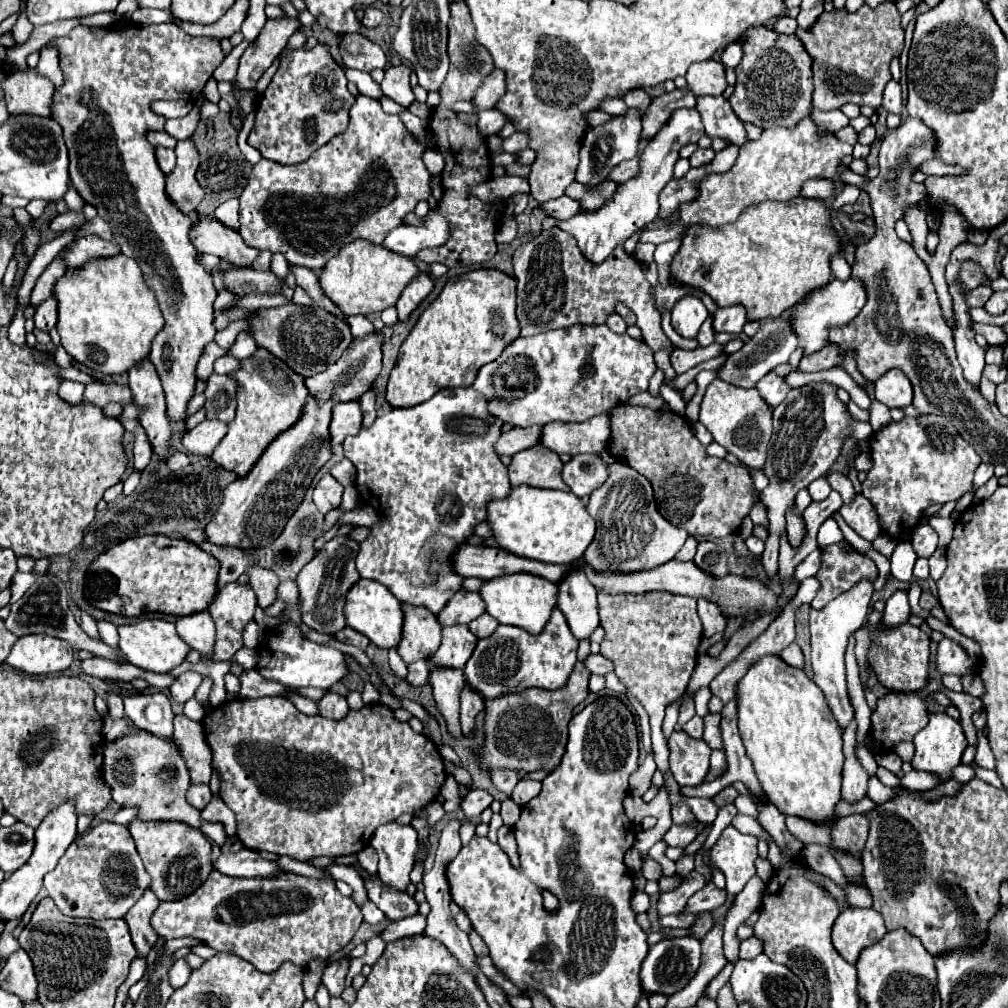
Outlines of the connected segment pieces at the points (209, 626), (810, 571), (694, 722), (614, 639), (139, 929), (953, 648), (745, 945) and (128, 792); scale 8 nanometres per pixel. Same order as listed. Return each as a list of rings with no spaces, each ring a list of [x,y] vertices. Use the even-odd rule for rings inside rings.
[[[198,611],[196,615],[178,617],[176,629],[178,629],[178,635],[192,649],[196,649],[196,651],[202,653],[202,663],[210,663],[208,655],[212,653],[214,637],[216,637],[216,629],[214,629],[210,613],[208,611]]]
[[[815,558],[815,566],[797,566],[795,577],[802,581],[805,578],[814,576],[821,567],[821,559]]]
[[[694,715],[684,727],[682,727],[690,737],[694,737],[694,739],[702,739],[702,731],[704,731],[704,721],[702,721],[702,717],[698,717],[698,715]]]
[[[650,591],[642,595],[598,595],[600,625],[606,631],[600,653],[614,663],[614,673],[628,687],[628,691],[642,703],[650,715],[652,725],[652,749],[656,767],[666,775],[670,801],[686,801],[700,821],[700,825],[710,827],[716,819],[718,807],[712,799],[682,797],[680,787],[674,783],[674,777],[668,769],[668,745],[662,735],[662,719],[668,703],[676,701],[690,681],[690,675],[696,667],[698,645],[702,641],[702,623],[696,613],[696,599],[682,595],[672,595],[666,591]]]
[[[146,889],[142,899],[124,917],[130,927],[132,943],[136,947],[136,957],[146,957],[150,953],[150,949],[154,947],[154,943],[158,941],[158,935],[150,925],[150,917],[154,915],[158,905],[160,905],[160,901],[156,899],[156,895],[152,895],[152,891]]]
[[[942,639],[938,645],[938,655],[936,655],[938,671],[940,673],[950,673],[950,675],[966,675],[974,669],[974,661],[968,657],[964,647],[960,647],[952,639]]]
[[[754,935],[748,937],[746,941],[740,943],[740,957],[746,957],[746,959],[752,959],[756,955],[760,955],[764,951],[764,943],[760,943],[760,939],[756,939]]]
[[[140,729],[116,743],[108,743],[104,747],[102,775],[112,791],[112,801],[120,807],[138,807],[136,817],[142,821],[180,821],[200,829],[200,811],[188,805],[184,797],[190,787],[190,775],[174,741],[168,743]]]

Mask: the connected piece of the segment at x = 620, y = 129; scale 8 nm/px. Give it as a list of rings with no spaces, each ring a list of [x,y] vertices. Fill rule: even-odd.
[[[628,109],[626,117],[614,117],[606,125],[594,127],[582,141],[580,163],[576,169],[576,181],[586,185],[586,187],[596,187],[596,185],[608,181],[612,167],[638,155],[640,131],[642,131],[642,123],[640,123],[640,113],[636,109]]]

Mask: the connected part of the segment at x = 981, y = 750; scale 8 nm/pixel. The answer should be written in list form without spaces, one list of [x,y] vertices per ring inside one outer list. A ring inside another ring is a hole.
[[[983,730],[977,731],[978,745],[976,745],[976,765],[980,765],[980,767],[984,767],[984,769],[994,769],[994,765],[996,765],[996,759],[994,759],[994,755],[992,755],[992,749],[990,749],[990,743],[988,743],[988,739],[986,739],[986,735],[984,735]]]

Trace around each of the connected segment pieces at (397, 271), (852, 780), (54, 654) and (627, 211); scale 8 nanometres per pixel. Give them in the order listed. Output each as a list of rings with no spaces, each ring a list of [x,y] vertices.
[[[354,241],[326,263],[320,271],[320,285],[324,293],[342,309],[344,315],[368,315],[380,313],[392,307],[404,287],[420,273],[414,259],[388,251],[384,245],[372,245],[368,241]]]
[[[852,719],[852,723],[844,729],[844,771],[842,771],[842,799],[844,801],[858,801],[862,797],[866,797],[866,789],[868,789],[868,771],[860,765],[858,757],[856,757],[856,721]]]
[[[48,635],[20,637],[8,655],[8,665],[28,675],[62,673],[74,661],[74,651],[62,639]]]
[[[678,109],[666,123],[666,127],[648,141],[648,147],[640,155],[640,175],[636,179],[630,179],[626,183],[618,185],[616,195],[598,211],[590,213],[580,213],[572,219],[557,221],[556,219],[546,216],[542,222],[543,230],[550,230],[553,227],[560,227],[568,231],[576,241],[582,251],[582,255],[588,261],[602,263],[614,247],[622,245],[632,233],[644,229],[648,223],[652,223],[658,215],[658,193],[662,187],[670,181],[674,163],[678,161],[678,151],[688,145],[688,143],[698,143],[700,137],[704,135],[704,125],[700,119],[700,113],[696,109]]]

